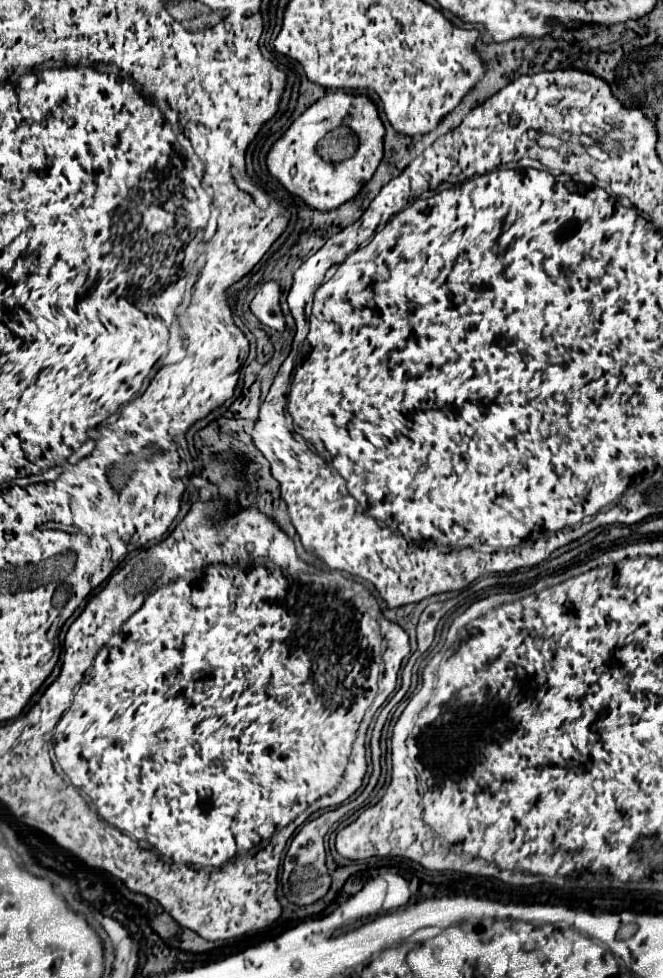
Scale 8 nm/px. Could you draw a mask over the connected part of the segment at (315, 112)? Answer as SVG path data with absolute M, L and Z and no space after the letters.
M346 91L328 93L274 143L266 157L268 171L312 209L330 211L354 199L376 173L384 155L384 133L378 107L370 97Z

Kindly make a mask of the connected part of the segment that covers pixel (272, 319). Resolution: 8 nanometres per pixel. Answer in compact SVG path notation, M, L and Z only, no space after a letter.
M266 281L256 297L250 303L252 313L260 319L262 325L268 325L270 329L284 331L286 329L286 317L280 307L280 285L276 281Z

